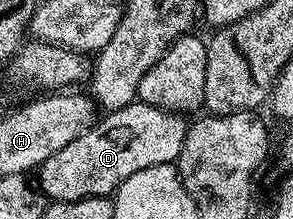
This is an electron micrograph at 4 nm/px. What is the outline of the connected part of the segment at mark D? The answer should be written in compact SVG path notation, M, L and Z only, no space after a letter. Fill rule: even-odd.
M134 100L131 104L112 109L104 119L96 120L95 124L87 129L80 137L73 139L57 155L49 155L45 163L41 163L37 170L38 188L51 201L76 201L86 197L111 197L129 175L137 175L137 171L145 171L145 167L153 167L161 163L175 163L179 160L179 152L185 143L189 125L182 121L178 112L170 109L158 109L152 105L146 105L144 101Z

